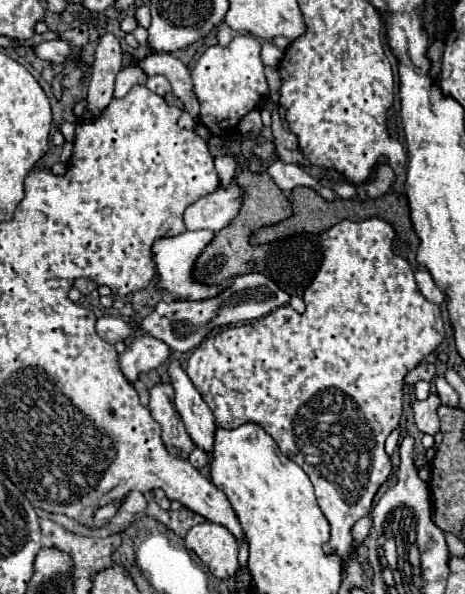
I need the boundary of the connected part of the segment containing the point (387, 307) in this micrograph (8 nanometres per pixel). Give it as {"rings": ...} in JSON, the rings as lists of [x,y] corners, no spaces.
{"rings":[[[379,217],[365,219],[365,221],[339,221],[335,227],[331,227],[329,231],[325,231],[321,235],[323,263],[321,263],[321,269],[317,271],[315,279],[313,279],[313,285],[309,285],[305,295],[303,295],[303,301],[307,305],[303,315],[295,313],[291,307],[279,307],[279,309],[271,311],[269,315],[265,315],[257,321],[237,325],[237,327],[231,327],[231,329],[223,329],[221,333],[217,333],[215,337],[207,337],[197,349],[193,349],[193,353],[187,361],[187,375],[191,377],[197,391],[203,395],[205,403],[211,407],[219,427],[235,429],[235,427],[239,427],[243,423],[249,423],[249,421],[259,423],[277,441],[281,453],[287,455],[291,461],[295,461],[307,473],[307,477],[311,479],[311,483],[315,487],[317,503],[319,503],[321,511],[325,513],[325,517],[331,525],[331,539],[323,545],[323,551],[327,555],[331,555],[331,553],[339,555],[341,561],[347,561],[357,551],[351,529],[361,517],[369,515],[377,489],[387,481],[387,477],[391,473],[391,459],[385,453],[385,439],[401,421],[405,375],[411,369],[415,369],[429,353],[433,353],[445,337],[441,307],[435,305],[435,303],[429,303],[419,293],[419,289],[415,285],[415,279],[413,279],[411,265],[403,257],[395,255],[393,249],[391,249],[393,237],[395,237],[395,229],[385,219],[379,219]]]}

